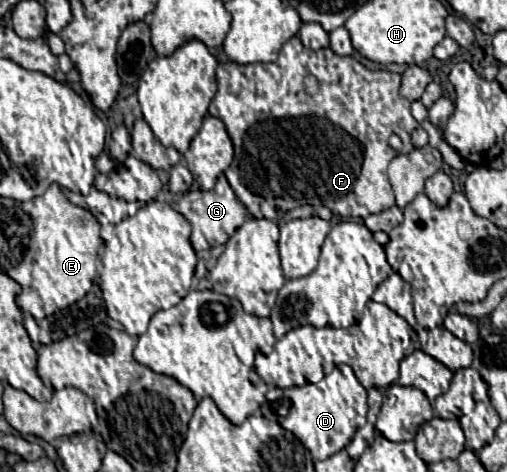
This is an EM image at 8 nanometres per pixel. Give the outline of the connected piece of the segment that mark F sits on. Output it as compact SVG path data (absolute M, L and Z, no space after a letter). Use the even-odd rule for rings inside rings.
M293 36L279 52L277 62L271 64L237 64L225 62L217 66L219 90L209 104L209 114L225 122L225 128L235 146L233 164L225 170L225 176L235 190L237 198L247 206L253 216L263 214L267 220L277 220L287 210L303 204L315 204L315 198L323 202L331 212L339 212L347 218L365 218L369 214L383 212L397 204L405 208L413 198L423 192L423 184L429 176L441 170L441 152L433 146L415 148L411 134L401 124L417 124L409 112L409 102L419 100L425 86L431 82L431 74L423 66L407 66L403 80L399 74L387 70L367 70L353 56L339 56L331 48L309 50L299 36ZM313 74L319 80L319 92L315 96L305 94L303 78ZM397 134L403 140L403 150L395 156L389 146L389 136Z

